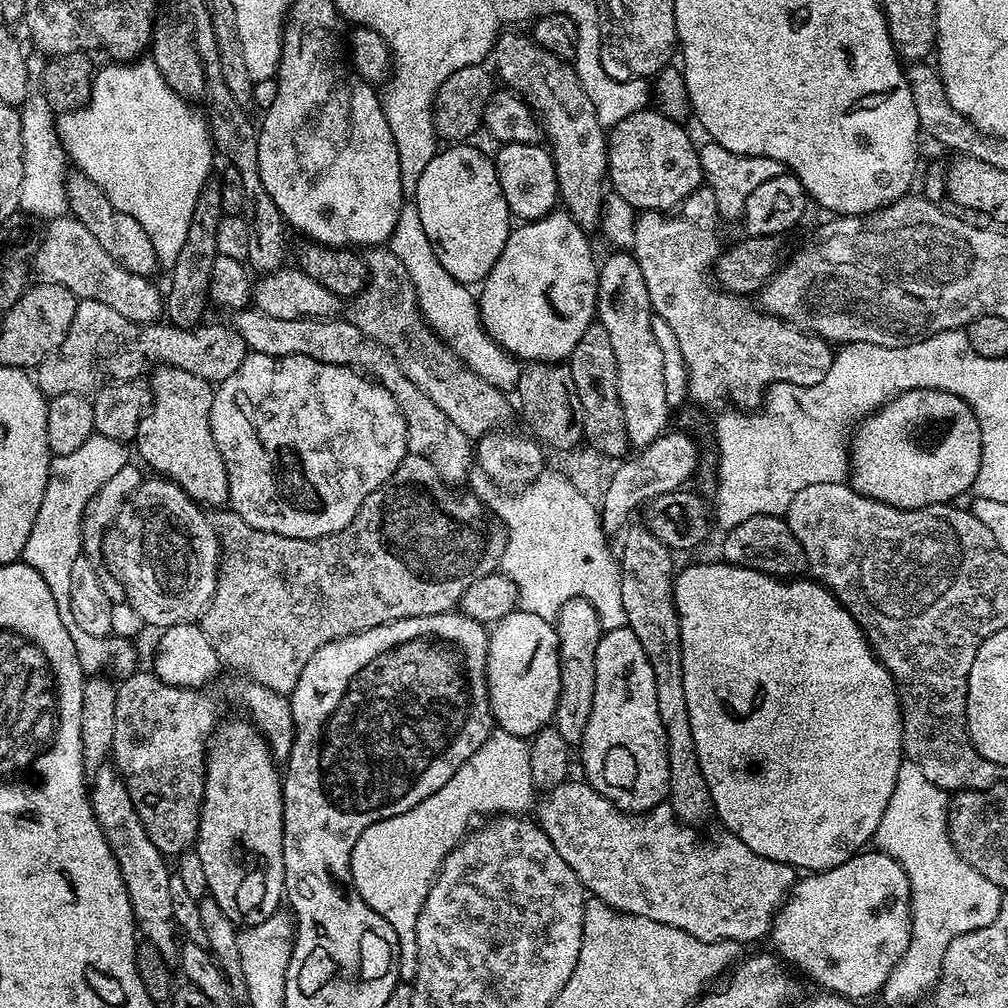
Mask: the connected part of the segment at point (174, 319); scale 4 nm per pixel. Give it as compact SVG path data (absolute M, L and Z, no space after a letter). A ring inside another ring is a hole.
M216 182L205 184L200 191L194 214L190 214L190 226L186 230L186 242L178 250L178 258L170 266L172 281L166 288L166 320L174 328L195 329L205 319L204 311L210 305L212 274L218 267L218 222L226 215L222 210L220 185Z

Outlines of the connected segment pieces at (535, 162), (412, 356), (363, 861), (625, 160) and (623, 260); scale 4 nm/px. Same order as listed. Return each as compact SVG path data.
M543 143L500 144L497 149L494 152L496 173L509 213L520 222L541 220L551 214L560 199L551 151Z
M377 246L363 253L364 265L368 267L368 284L362 291L351 297L346 304L346 319L362 334L374 338L398 362L398 366L470 438L479 438L485 432L494 432L505 427L504 424L514 416L514 404L500 389L490 386L486 378L478 378L470 370L445 340L433 332L424 321L418 306L414 282L406 274L406 266L392 252L391 247Z
M493 727L491 734L488 735L488 740L482 742L480 749L474 754L470 754L470 758L466 758L466 762L462 762L462 766L458 766L454 778L450 778L450 782L446 782L446 786L442 786L442 790L430 794L430 798L422 798L422 802L418 802L418 806L406 810L406 814L394 814L394 818L374 822L374 826L362 830L358 842L354 842L351 887L366 902L366 906L370 906L370 910L382 914L382 918L386 918L386 922L390 922L390 918L387 918L388 914L392 914L392 918L394 916L402 918L402 922L396 922L394 926L394 934L398 934L398 942L400 943L401 981L412 982L416 979L418 918L414 918L414 916L420 916L422 906L428 897L428 891L432 889L432 883L440 872L442 862L468 835L473 827L472 819L479 812L484 815L484 818L492 818L497 814L524 814L527 813L528 807L528 811L533 807L534 785L530 774L528 745L529 741L525 737L506 734L506 730Z
M663 111L632 112L624 116L607 133L608 142L608 179L611 191L626 198L633 210L640 212L671 213L694 189L705 183L704 172L700 169L700 154L697 145L692 145L683 123L671 120Z
M616 250L611 254L613 256L602 260L598 268L600 281L596 316L610 338L610 347L614 349L614 362L618 366L618 398L622 402L628 443L633 449L641 450L650 446L654 438L663 436L669 427L666 374L662 350L654 338L654 313L646 290L646 278L642 278L642 270L631 251Z

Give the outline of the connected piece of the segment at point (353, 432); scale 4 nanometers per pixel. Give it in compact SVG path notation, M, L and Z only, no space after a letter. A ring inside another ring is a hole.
M257 352L249 354L242 366L238 366L238 370L230 374L230 378L215 385L210 406L210 430L214 434L218 454L222 454L222 462L226 462L228 504L231 511L246 518L246 522L250 522L254 530L266 530L270 534L282 534L286 538L313 540L350 526L352 519L359 514L362 502L366 502L366 498L374 494L378 486L385 484L394 474L394 470L398 470L405 456L409 455L406 418L402 418L402 410L398 402L394 402L390 390L373 382L365 373L358 372L355 368L318 362L305 356L271 356Z

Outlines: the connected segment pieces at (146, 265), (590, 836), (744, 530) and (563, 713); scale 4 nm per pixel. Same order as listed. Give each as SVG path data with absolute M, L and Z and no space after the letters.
M72 170L67 173L67 180L64 181L65 194L68 198L68 212L75 216L94 238L98 238L98 246L114 258L128 272L133 272L139 276L151 277L152 271L158 268L156 251L154 244L150 242L150 234L130 218L130 214L122 214L113 208L110 198L100 189L89 176L82 171Z
M569 778L541 796L544 797L541 800L539 797L534 808L535 819L546 838L554 842L554 850L558 850L566 866L578 874L584 889L615 911L677 927L704 942L760 940L763 936L765 939L772 931L776 911L798 879L797 869L754 854L754 850L733 832L719 830L712 840L699 836L693 825L684 824L677 818L668 802L654 806L648 812L624 812L580 778Z
M758 514L754 518L746 518L746 522L738 522L738 526L727 529L723 535L724 545L720 548L724 555L721 556L723 563L756 568L777 578L800 578L808 572L806 550L802 550L802 542L794 538L784 516Z
M582 598L568 600L566 606L562 606L562 610L557 614L554 623L558 634L558 654L560 655L560 697L556 707L554 726L569 746L576 746L579 745L582 734L586 730L586 722L590 719L590 706L594 704L594 658L598 654L598 642L602 629L598 622L596 608Z

